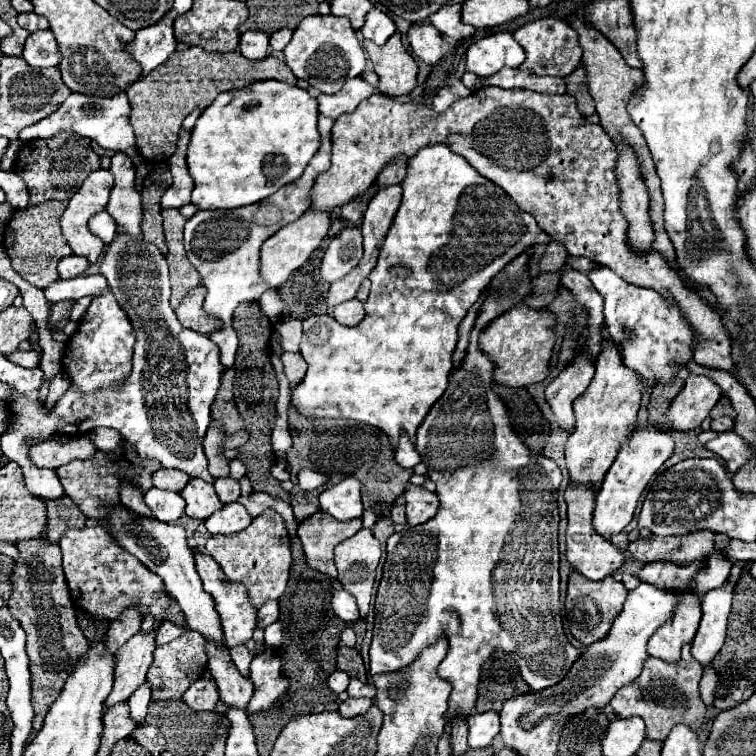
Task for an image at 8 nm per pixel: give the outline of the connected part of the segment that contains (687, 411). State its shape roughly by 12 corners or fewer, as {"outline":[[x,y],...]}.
{"outline":[[689,374],[669,408],[671,430],[695,430],[719,402],[709,376]]}

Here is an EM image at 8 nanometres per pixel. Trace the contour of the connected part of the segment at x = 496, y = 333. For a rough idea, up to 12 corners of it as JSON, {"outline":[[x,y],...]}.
{"outline":[[517,304],[479,338],[497,384],[543,382],[555,314]]}

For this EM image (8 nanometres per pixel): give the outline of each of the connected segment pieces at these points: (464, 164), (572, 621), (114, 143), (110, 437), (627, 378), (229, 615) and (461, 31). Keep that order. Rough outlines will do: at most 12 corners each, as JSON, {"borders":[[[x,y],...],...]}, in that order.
{"borders":[[[443,144],[361,324],[303,320],[293,406],[415,444],[459,324],[549,236]],[[573,570],[565,616],[583,646],[603,640],[623,610],[615,576],[593,582]],[[73,92],[57,112],[25,128],[19,140],[59,130],[125,152],[143,190],[150,171],[135,148],[129,102]],[[95,428],[89,438],[103,452],[121,444],[121,434],[113,428]],[[603,342],[565,442],[573,486],[599,490],[645,386]],[[195,550],[203,588],[221,616],[227,644],[245,644],[257,608],[243,584],[223,576],[211,556]],[[461,4],[435,12],[429,20],[453,40],[473,36],[459,18]]]}

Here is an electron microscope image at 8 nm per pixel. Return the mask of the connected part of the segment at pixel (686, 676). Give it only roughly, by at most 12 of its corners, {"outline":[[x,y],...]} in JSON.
{"outline":[[647,658],[639,680],[611,700],[617,716],[645,720],[663,742],[675,724],[697,730],[703,666]]}

